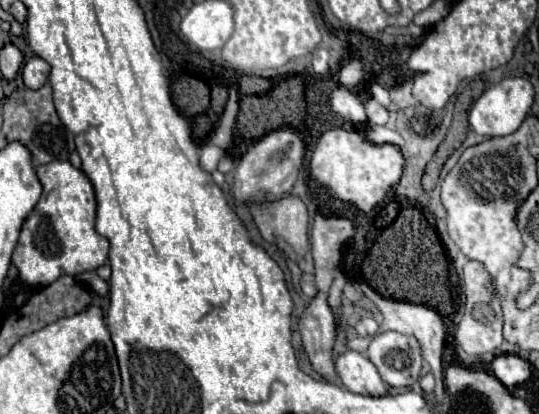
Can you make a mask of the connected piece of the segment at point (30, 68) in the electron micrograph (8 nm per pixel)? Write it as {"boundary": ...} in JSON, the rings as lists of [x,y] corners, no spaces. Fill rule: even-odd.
{"boundary":[[[38,56],[28,60],[22,68],[22,80],[30,90],[40,90],[44,84],[48,84],[48,76],[50,76],[50,66]]]}

